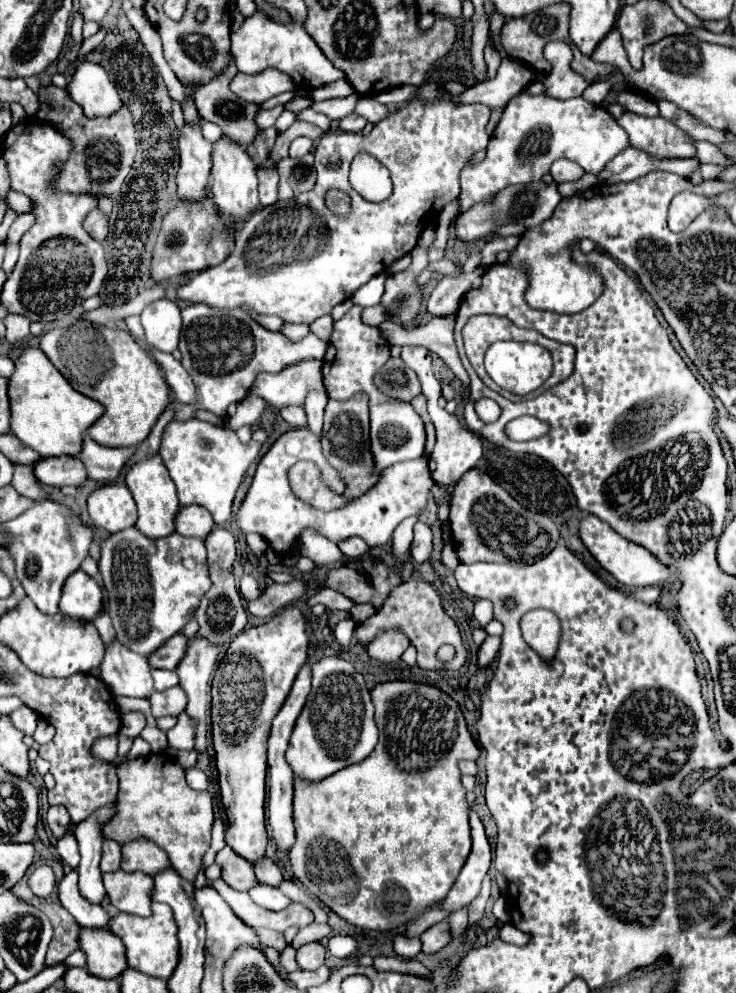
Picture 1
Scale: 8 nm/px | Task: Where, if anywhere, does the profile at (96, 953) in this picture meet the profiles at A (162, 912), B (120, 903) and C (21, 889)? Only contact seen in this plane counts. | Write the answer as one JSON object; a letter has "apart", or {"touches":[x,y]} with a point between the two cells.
{"A":{"touches":[122,944]},"B":"apart","C":{"touches":[78,936]}}

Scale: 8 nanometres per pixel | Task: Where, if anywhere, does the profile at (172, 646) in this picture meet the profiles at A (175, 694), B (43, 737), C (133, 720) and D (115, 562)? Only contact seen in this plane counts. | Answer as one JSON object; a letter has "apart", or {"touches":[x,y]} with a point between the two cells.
{"A":"apart","B":"apart","C":"apart","D":{"touches":[163,643]}}

